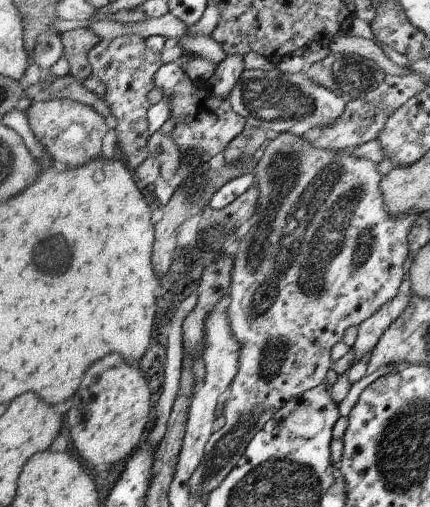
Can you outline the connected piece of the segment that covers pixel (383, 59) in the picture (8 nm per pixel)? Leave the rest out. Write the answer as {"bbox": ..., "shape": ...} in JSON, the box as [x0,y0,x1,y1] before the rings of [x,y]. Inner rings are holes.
{"bbox":[329,32,413,75],"shape":[[[344,32],[335,36],[329,49],[331,53],[359,55],[362,58],[373,60],[385,72],[385,75],[413,74],[406,67],[393,64],[375,40],[350,36]]]}

